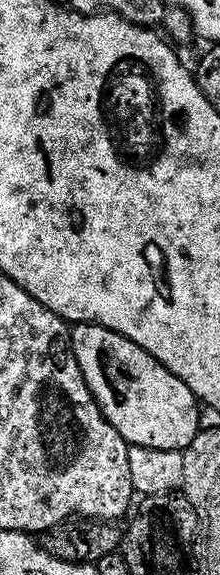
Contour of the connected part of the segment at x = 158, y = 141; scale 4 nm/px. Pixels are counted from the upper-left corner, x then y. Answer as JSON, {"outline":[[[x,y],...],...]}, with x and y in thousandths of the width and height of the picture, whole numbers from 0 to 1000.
{"outline":[[[532,101],[532,108],[495,115],[477,137],[486,148],[450,162],[450,197],[509,268],[568,296],[695,296],[695,289],[750,275],[750,261],[768,261],[750,163],[732,163],[714,122],[645,101]]]}

